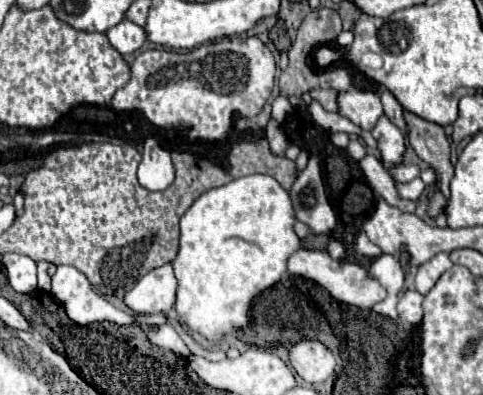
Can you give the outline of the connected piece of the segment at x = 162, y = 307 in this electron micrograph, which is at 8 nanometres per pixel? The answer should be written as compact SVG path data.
M167 263L139 279L139 283L125 295L123 301L135 315L167 313L175 305L175 289L177 279L171 263Z

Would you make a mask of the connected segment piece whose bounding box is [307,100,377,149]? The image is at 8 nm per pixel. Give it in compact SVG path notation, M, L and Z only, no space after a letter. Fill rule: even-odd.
M315 100L307 106L313 121L331 133L345 132L348 134L356 134L363 139L365 144L373 149L377 148L377 141L373 138L370 132L363 131L354 123L338 113L330 113L323 109L323 107Z

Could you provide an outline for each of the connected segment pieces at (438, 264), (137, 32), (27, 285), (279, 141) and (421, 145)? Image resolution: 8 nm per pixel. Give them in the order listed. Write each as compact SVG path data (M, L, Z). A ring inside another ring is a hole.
M439 253L433 259L429 259L427 263L419 265L419 271L415 275L415 287L417 287L417 291L423 293L423 295L427 295L431 291L431 287L437 283L437 279L449 267L453 267L453 263L451 263L451 259L449 259L447 253Z
M123 19L119 25L115 25L115 27L111 27L111 29L107 31L107 39L109 39L109 43L111 43L121 55L127 55L127 53L137 51L137 49L145 43L147 35L145 35L145 31L143 31L141 27L137 27L133 21Z
M5 253L2 264L7 270L7 278L11 287L17 293L33 293L37 289L37 267L35 267L33 259L29 259L25 255ZM17 257L21 257L21 265L15 263Z
M269 121L267 129L265 129L265 137L269 141L269 147L271 147L273 155L283 155L285 153L287 137L285 137L285 133L283 133L283 129L277 121Z
M405 111L405 121L409 127L409 143L419 155L419 159L427 161L435 173L439 187L449 187L453 177L453 165L449 161L449 141L443 133L443 127L437 123L429 123L409 111Z

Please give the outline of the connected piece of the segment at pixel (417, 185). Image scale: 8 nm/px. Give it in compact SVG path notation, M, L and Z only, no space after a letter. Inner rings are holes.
M417 177L417 179L409 181L409 183L395 183L395 187L397 187L397 193L399 193L399 197L401 197L401 199L417 201L417 199L421 197L421 193L425 191L425 187L427 187L427 185Z

